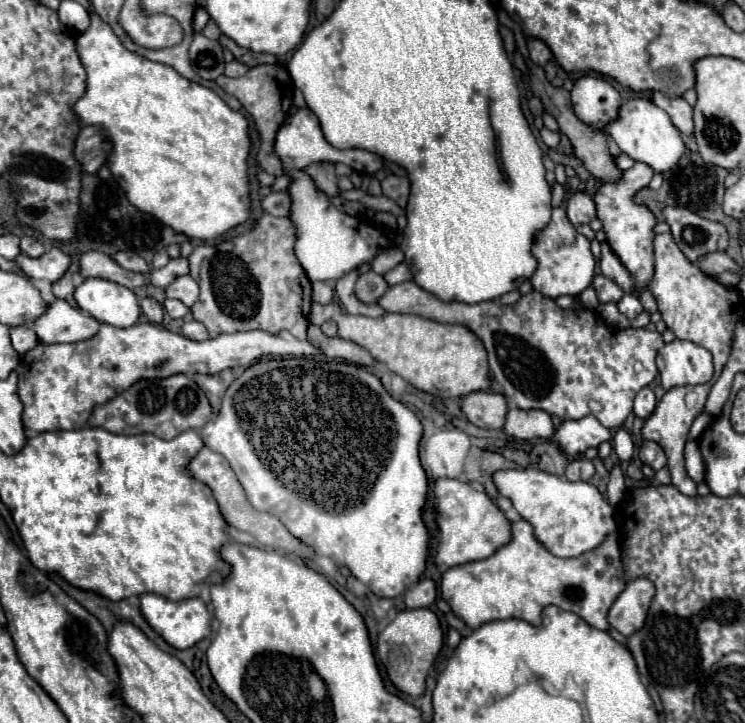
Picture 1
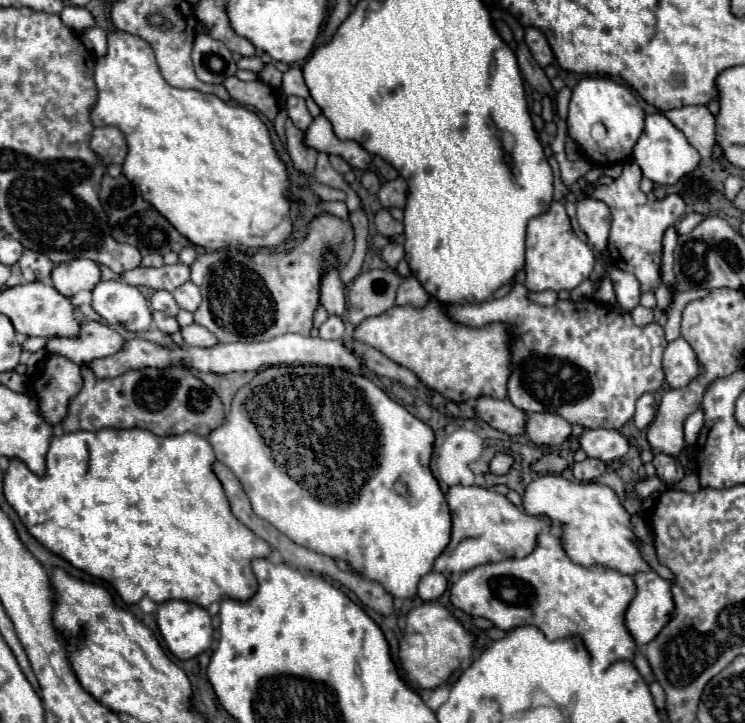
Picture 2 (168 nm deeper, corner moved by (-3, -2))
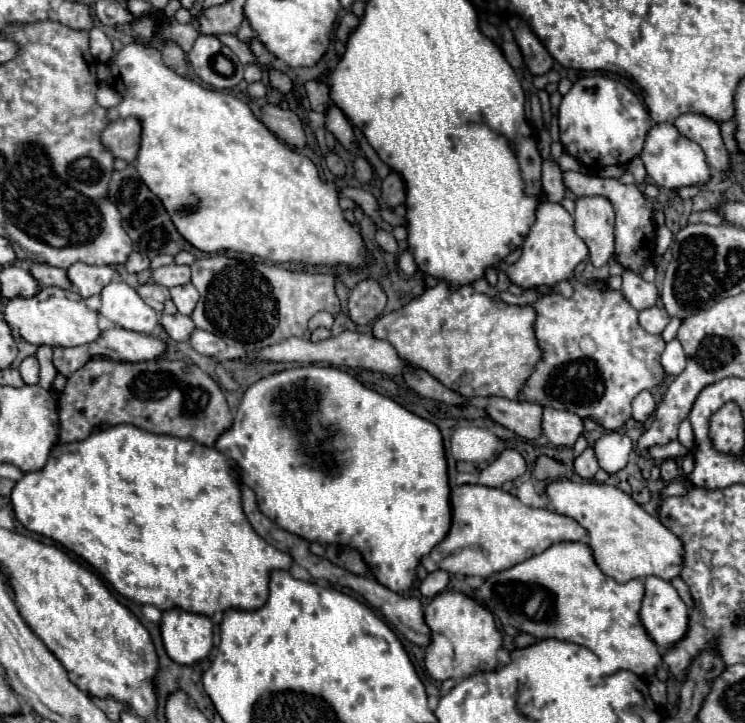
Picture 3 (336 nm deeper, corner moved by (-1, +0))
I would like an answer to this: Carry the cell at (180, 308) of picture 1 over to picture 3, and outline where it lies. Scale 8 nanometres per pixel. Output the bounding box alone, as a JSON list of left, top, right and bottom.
[138,284,170,312]

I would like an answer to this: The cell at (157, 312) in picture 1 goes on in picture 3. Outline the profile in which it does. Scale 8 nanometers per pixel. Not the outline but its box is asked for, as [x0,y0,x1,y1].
[160,314,194,342]

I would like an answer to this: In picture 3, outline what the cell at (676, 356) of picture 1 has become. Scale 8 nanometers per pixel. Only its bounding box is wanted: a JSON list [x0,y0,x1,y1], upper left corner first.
[662,340,686,376]

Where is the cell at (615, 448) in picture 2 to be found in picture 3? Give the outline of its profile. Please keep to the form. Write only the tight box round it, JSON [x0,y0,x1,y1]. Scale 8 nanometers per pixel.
[594,432,632,474]

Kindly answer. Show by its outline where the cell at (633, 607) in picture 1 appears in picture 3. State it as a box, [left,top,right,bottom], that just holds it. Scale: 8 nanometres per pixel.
[640,578,688,650]

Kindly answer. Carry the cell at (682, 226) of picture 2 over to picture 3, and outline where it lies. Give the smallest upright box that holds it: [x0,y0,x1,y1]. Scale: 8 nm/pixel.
[688,210,728,225]

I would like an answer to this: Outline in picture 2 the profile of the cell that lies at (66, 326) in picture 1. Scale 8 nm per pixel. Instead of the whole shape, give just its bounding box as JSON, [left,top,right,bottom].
[46,320,124,364]

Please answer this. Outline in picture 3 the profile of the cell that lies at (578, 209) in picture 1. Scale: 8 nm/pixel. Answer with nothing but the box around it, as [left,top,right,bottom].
[576,196,614,268]

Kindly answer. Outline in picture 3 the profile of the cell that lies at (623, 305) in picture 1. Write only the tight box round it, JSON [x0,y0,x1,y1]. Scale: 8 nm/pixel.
[640,306,670,334]

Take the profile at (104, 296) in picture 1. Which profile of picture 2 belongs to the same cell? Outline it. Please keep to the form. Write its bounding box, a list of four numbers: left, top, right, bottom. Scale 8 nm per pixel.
[92,280,152,332]

